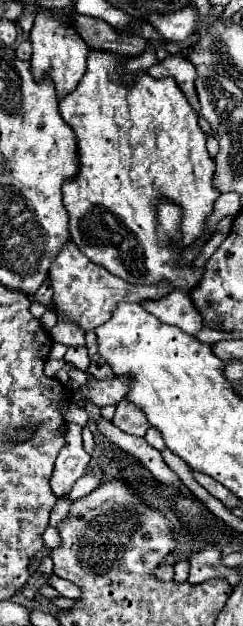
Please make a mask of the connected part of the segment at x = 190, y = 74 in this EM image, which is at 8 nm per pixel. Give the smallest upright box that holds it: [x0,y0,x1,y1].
[148,55,200,114]

